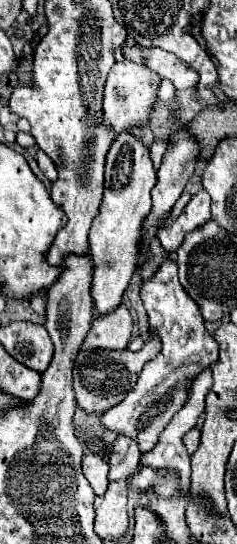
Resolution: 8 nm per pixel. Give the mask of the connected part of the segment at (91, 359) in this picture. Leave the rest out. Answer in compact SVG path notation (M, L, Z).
M151 336L151 340L139 350L139 352L129 352L129 350L81 350L75 360L75 396L77 404L85 412L105 412L107 408L119 404L127 392L133 390L139 372L143 370L145 362L153 358L159 352L159 338Z

